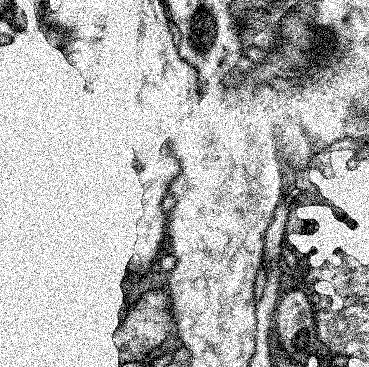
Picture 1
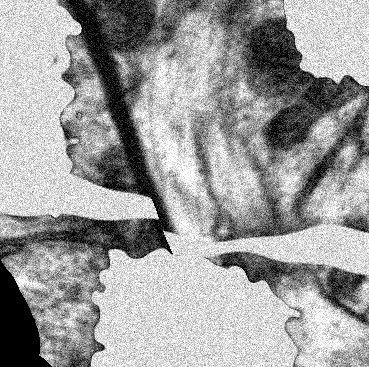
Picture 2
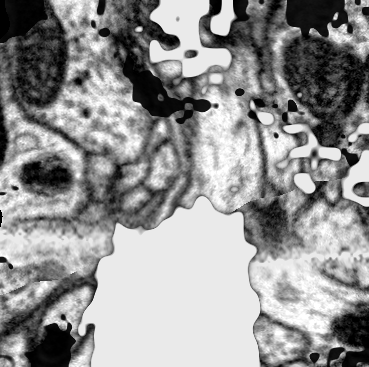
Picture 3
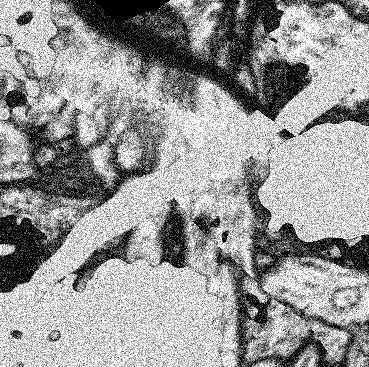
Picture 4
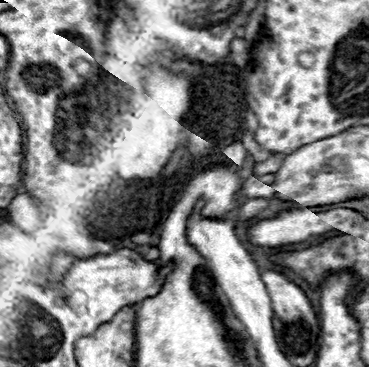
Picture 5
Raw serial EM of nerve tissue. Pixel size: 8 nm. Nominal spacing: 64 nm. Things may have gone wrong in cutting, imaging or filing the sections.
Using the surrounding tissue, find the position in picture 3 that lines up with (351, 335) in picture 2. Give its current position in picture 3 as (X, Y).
(345, 301)

